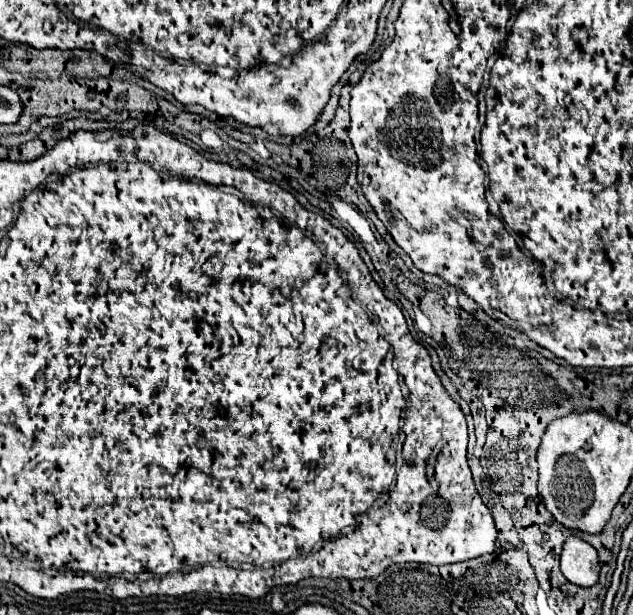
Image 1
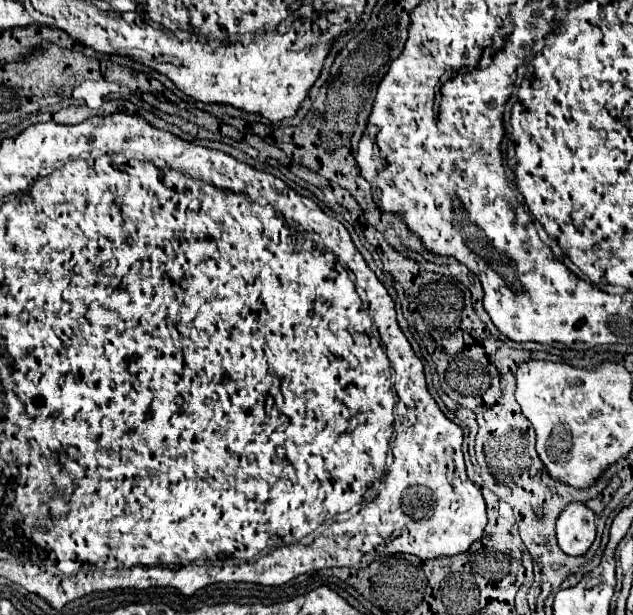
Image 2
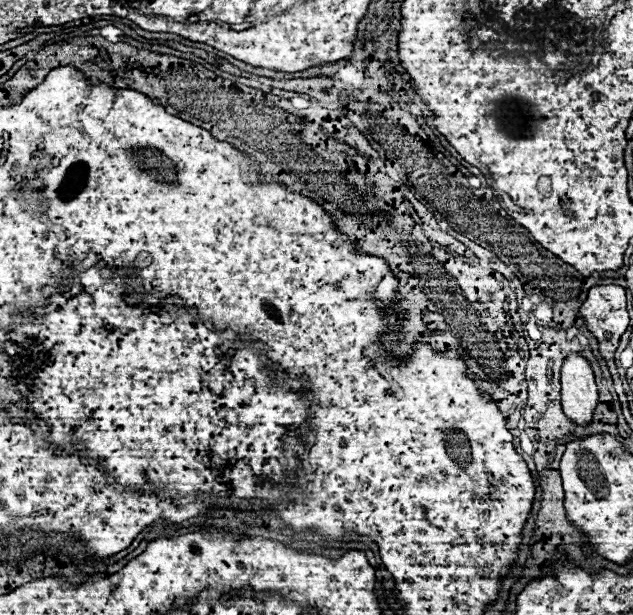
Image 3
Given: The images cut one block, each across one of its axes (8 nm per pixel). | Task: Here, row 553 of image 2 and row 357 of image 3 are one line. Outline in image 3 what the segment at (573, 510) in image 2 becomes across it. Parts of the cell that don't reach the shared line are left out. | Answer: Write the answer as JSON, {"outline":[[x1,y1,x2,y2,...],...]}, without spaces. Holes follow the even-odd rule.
{"outline":[[576,352,568,354,560,368,560,382,564,414,576,424,588,424,598,402,594,372,588,360]]}

